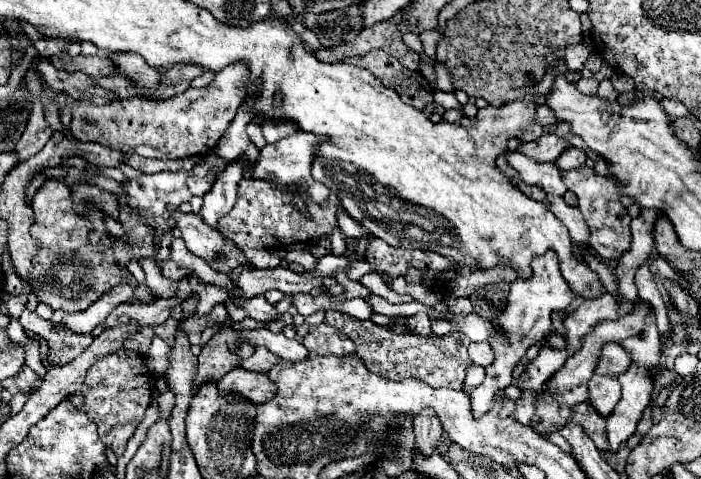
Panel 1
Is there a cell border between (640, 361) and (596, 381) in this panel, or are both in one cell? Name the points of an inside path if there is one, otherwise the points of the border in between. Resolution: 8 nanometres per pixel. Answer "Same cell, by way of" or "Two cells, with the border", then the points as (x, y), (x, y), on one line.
Two cells, with the border (607, 417), (609, 417), (609, 414), (615, 409), (617, 402), (621, 399), (621, 385), (617, 377)

